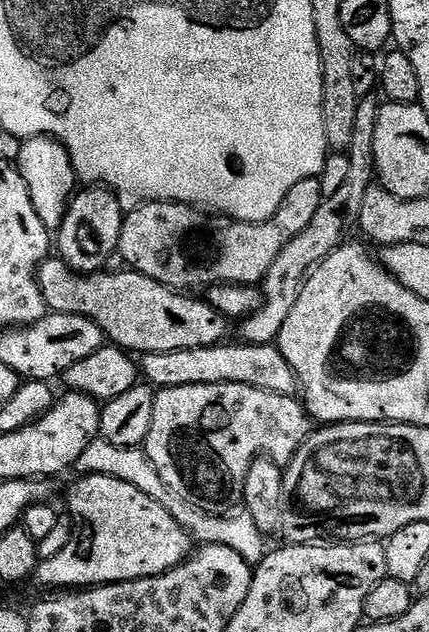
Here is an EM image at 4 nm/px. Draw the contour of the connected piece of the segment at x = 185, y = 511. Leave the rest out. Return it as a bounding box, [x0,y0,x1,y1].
[74,436,269,568]

